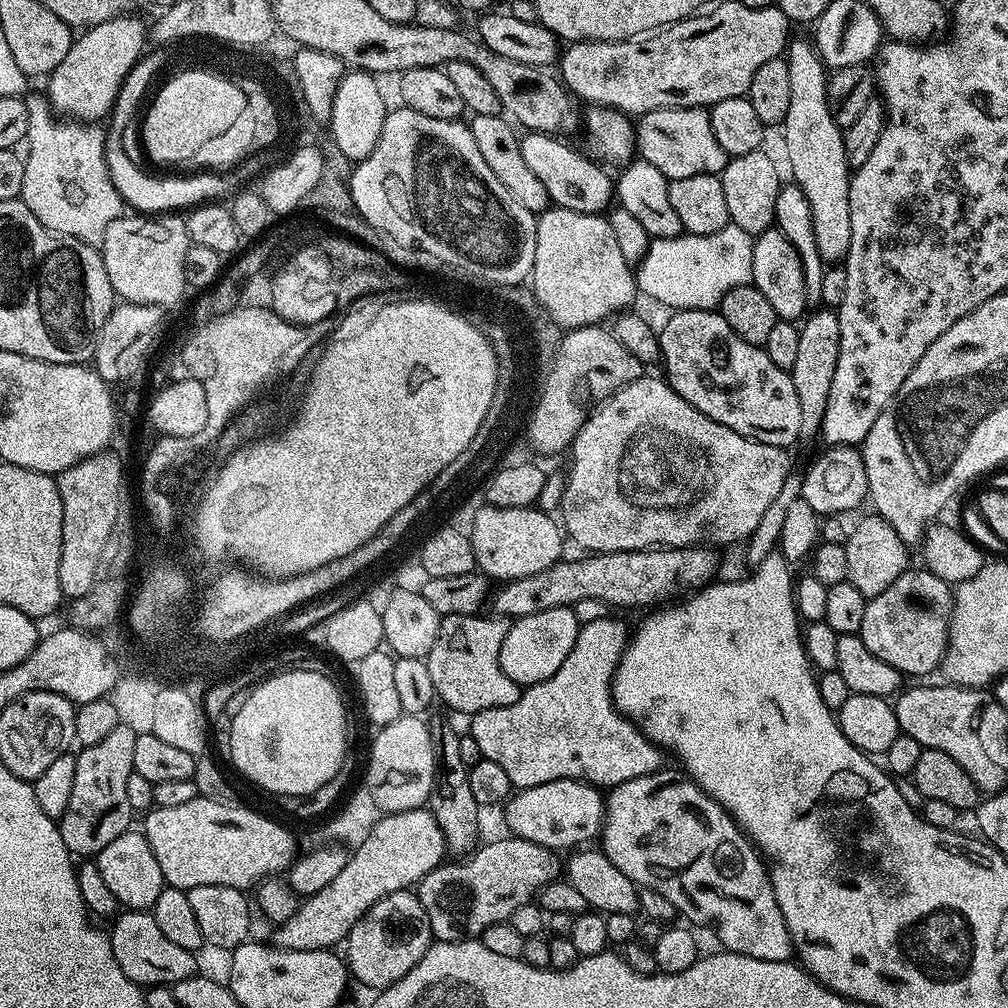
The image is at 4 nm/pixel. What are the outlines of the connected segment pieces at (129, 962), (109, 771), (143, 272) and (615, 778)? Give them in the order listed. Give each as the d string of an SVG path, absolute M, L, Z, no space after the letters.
M124 910L111 921L111 924L108 941L114 950L114 962L118 962L122 974L126 974L126 978L130 978L130 982L141 986L153 984L171 986L182 978L197 975L197 953L182 950L182 946L170 942L170 938L166 938L166 934L162 934L158 922L154 922L151 911Z
M120 724L102 742L89 748L80 748L74 770L74 791L70 793L70 806L58 823L62 842L76 858L95 858L118 834L133 827L134 813L126 798L126 778L133 772L134 742L137 734L128 725Z
M125 214L117 218L114 222L110 222L110 226L106 226L106 234L102 245L102 255L104 257L104 265L106 266L106 274L112 283L112 291L121 301L129 304L156 304L159 308L171 309L171 304L176 304L183 298L186 293L186 285L184 283L184 275L182 274L182 262L186 262L186 250L189 246L188 225L183 219L180 220L179 215L168 214L163 218L153 218L148 214Z
M605 614L594 622L580 626L574 650L566 654L566 662L537 684L529 684L510 706L482 710L471 717L470 733L481 750L483 759L502 766L510 777L513 789L542 786L542 782L584 780L601 790L611 790L630 778L642 778L651 772L661 771L665 753L653 744L628 717L616 709L612 700L612 679L620 665L620 655L628 647L630 628L620 620L611 620Z

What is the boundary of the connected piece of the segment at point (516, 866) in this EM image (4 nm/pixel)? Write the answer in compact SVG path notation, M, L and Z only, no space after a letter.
M515 838L481 843L461 864L445 862L420 879L418 895L437 941L478 938L486 926L511 921L518 906L529 903L550 882L561 879L562 860L538 842Z

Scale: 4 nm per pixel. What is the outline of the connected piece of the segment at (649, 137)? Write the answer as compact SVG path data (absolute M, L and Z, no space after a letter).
M707 107L659 108L643 113L635 121L634 127L639 159L650 162L650 166L655 166L657 170L662 170L668 181L694 178L698 174L715 176L728 165L730 158L726 150L718 146L718 138L714 138Z

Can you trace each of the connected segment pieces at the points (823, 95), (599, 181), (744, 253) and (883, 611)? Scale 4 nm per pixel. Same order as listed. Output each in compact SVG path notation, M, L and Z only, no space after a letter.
M796 39L791 41L786 50L786 59L790 70L790 110L786 110L782 131L784 131L784 152L788 155L788 168L792 171L791 179L806 194L806 200L810 202L810 212L814 218L814 242L818 242L818 254L826 262L840 262L850 250L850 182L852 177L846 158L844 133L834 122L828 105L830 76L824 61L809 41L808 43L804 40L796 41Z
M525 131L520 136L520 149L526 166L530 166L534 178L538 178L542 186L546 186L548 199L555 207L579 212L603 213L614 200L613 177L611 175L608 177L603 172L605 169L583 151L580 153L560 140L563 139L546 132Z
M729 223L722 230L708 235L690 235L655 237L647 248L647 252L636 268L637 289L649 294L659 301L672 306L675 311L682 309L710 309L719 307L722 298L738 286L752 283L754 270L753 237L734 223Z
M903 572L889 588L882 590L882 594L869 599L858 634L870 654L878 654L882 662L890 662L890 666L905 677L931 677L928 675L943 665L948 650L953 599L953 585L933 572Z

